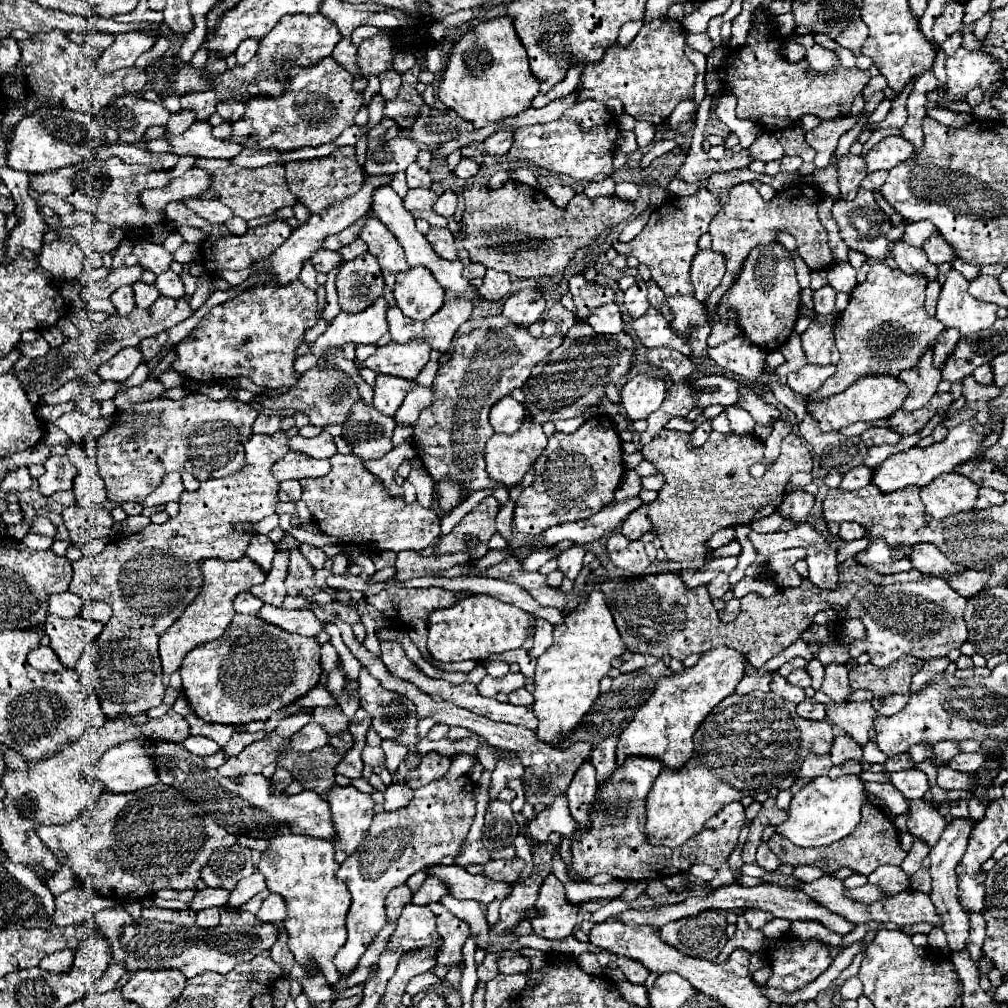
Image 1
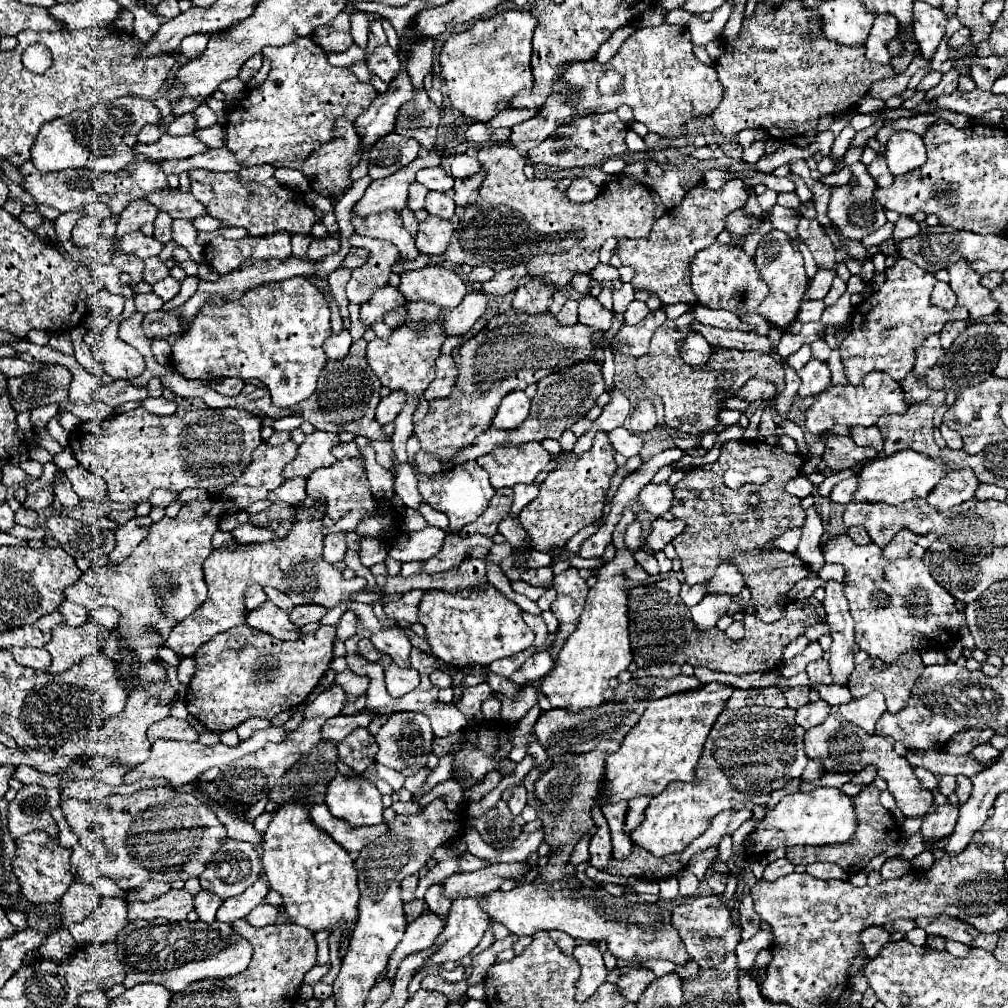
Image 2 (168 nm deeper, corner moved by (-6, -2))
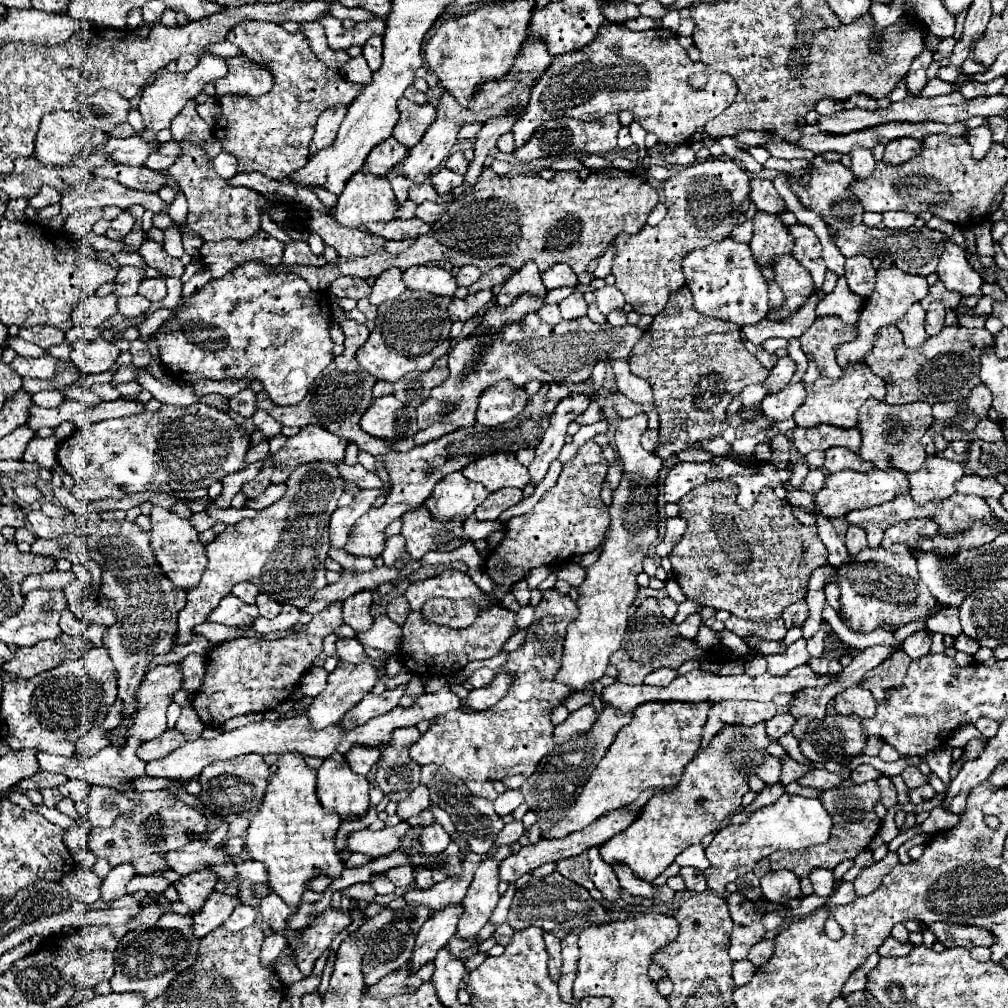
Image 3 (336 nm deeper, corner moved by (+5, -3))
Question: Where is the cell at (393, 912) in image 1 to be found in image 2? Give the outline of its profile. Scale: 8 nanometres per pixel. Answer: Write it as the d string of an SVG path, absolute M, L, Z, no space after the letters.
M409 875L407 879L403 879L401 883L401 891L403 891L403 901L411 901L413 899L413 893L417 889L417 883L419 883L419 877L417 875Z

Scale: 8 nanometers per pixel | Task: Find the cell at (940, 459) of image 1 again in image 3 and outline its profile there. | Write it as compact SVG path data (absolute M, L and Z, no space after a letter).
M872 468L870 472L856 472L856 470L840 470L836 474L826 476L826 488L824 492L814 494L816 510L826 518L844 516L852 510L864 510L870 506L878 506L884 502L894 500L900 494L908 492L908 474L898 468Z

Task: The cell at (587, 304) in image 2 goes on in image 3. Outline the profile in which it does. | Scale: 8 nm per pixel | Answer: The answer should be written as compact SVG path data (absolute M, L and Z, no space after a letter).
M582 292L570 294L558 306L560 306L560 312L562 312L562 318L564 320L576 320L576 318L586 316L586 302L584 302Z

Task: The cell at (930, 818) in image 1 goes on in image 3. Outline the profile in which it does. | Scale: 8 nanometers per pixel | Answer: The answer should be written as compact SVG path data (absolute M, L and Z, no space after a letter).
M828 714L824 720L808 724L806 738L800 742L802 754L822 768L826 762L846 762L860 756L866 748L868 736L858 716Z

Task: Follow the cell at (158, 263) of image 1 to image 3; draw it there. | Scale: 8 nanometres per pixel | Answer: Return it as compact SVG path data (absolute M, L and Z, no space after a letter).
M122 266L118 270L118 276L116 276L116 296L134 296L138 292L138 286L142 284L142 280L146 278L146 272L142 268L136 268L136 266Z

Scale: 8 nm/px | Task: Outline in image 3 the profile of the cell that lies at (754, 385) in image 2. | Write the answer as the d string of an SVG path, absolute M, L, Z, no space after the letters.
M784 356L784 358L778 358L778 364L770 370L768 378L762 382L762 386L768 390L768 394L772 392L778 392L784 384L790 382L792 374L796 372L796 364L790 356Z

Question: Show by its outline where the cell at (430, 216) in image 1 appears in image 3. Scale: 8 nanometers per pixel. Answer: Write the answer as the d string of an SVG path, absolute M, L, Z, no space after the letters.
M424 182L424 184L414 184L410 188L410 200L416 202L416 204L422 204L424 200L438 200L438 194L434 192L434 188Z

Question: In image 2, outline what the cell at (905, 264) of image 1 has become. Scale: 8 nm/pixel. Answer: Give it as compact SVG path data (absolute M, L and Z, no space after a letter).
M901 215L899 221L895 223L893 239L895 239L895 241L901 241L901 239L905 239L905 237L913 237L913 235L917 235L917 233L919 233L919 223L917 223L915 219L911 219L911 217Z

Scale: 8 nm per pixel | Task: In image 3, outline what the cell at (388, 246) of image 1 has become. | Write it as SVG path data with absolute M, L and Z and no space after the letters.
M356 172L356 176L352 176L352 180L348 180L344 192L338 196L338 204L334 208L334 218L342 226L366 230L364 226L370 222L396 220L394 212L396 212L396 196L390 188L390 182L382 176L368 176L368 174Z

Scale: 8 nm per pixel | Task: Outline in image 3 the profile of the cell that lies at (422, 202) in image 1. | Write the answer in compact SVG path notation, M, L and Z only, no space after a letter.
M422 202L416 208L416 216L428 224L434 224L436 220L440 220L442 214L444 214L444 204L440 202Z

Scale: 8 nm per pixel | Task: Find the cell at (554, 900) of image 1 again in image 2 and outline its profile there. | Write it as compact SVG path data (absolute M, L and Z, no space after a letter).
M551 931L549 935L551 935L551 939L557 943L557 947L559 947L563 953L567 953L569 957L573 955L575 939L573 939L571 935L567 935L567 933L563 933L563 931Z

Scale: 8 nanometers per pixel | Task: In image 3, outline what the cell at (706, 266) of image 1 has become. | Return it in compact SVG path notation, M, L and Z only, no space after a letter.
M724 238L708 248L692 250L684 258L682 270L698 312L710 318L734 322L738 326L758 324L768 316L768 288L762 272L756 270L756 262L752 260L748 244Z

